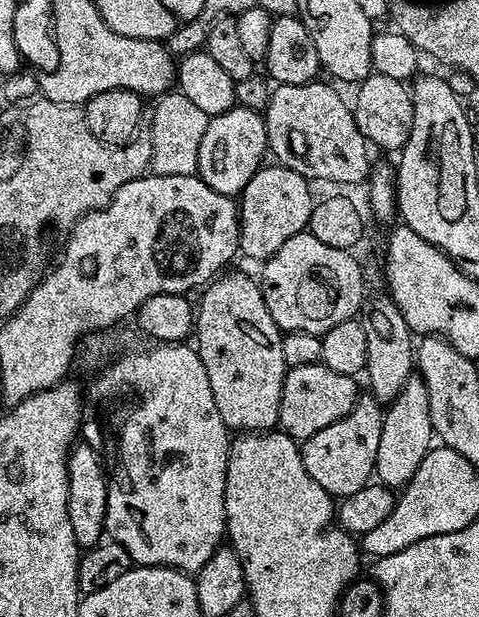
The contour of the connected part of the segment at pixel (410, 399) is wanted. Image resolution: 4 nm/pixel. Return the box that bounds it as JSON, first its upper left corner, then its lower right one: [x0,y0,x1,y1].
[375,374,434,488]

